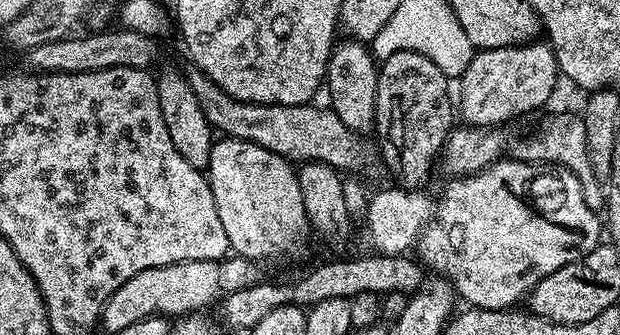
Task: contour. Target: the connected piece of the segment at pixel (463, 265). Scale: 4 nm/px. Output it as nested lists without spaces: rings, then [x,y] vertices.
[[[501,158],[496,163],[491,164],[489,168],[484,168],[481,172],[477,172],[475,176],[457,176],[449,179],[447,183],[448,185],[445,186],[440,200],[438,196],[438,199],[435,201],[432,219],[420,231],[420,238],[416,241],[414,248],[415,251],[420,251],[420,256],[418,255],[419,263],[425,269],[431,270],[435,275],[443,276],[445,280],[449,280],[456,290],[457,297],[465,305],[473,308],[511,309],[513,306],[519,305],[516,303],[519,300],[521,303],[528,293],[534,290],[534,286],[538,286],[538,282],[542,282],[542,278],[546,278],[546,274],[554,274],[554,270],[562,270],[562,266],[580,259],[581,256],[590,254],[590,250],[594,250],[596,245],[601,243],[601,217],[599,220],[596,217],[599,215],[593,208],[586,206],[586,198],[582,194],[582,186],[578,182],[578,178],[570,170],[555,164],[537,164],[530,160]]]

